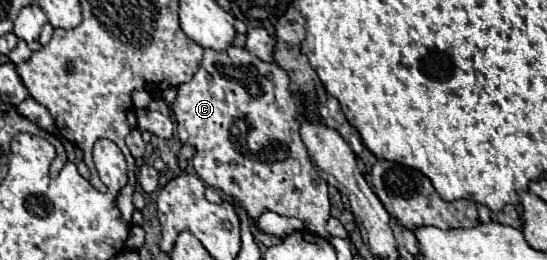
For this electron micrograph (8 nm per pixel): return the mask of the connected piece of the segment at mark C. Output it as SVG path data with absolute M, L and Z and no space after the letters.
M228 46L224 52L216 52L212 48L204 50L202 64L194 78L182 86L178 86L178 98L174 104L178 136L182 142L192 144L196 148L196 156L192 164L196 174L208 184L222 190L232 200L244 204L248 214L256 220L264 210L278 212L282 216L294 216L304 222L304 228L320 238L332 240L326 230L326 222L330 218L330 202L328 202L328 184L314 170L306 146L300 140L300 106L296 94L288 90L290 78L288 74L276 66L274 62L262 62L258 56L250 54L246 48Z

